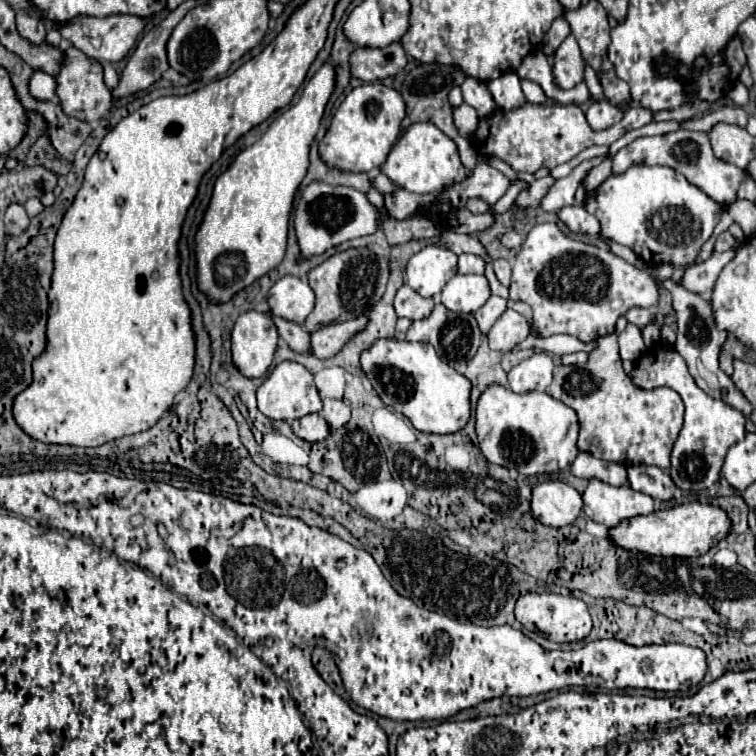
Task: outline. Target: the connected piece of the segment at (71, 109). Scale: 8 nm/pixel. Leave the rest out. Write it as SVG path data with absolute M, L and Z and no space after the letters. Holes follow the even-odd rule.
M70 46L66 50L66 62L62 64L58 80L58 98L62 104L62 110L66 116L84 120L84 122L98 122L102 116L106 116L112 108L112 92L104 86L102 80L102 66L96 60L90 60L82 50ZM72 48L72 50L70 50Z

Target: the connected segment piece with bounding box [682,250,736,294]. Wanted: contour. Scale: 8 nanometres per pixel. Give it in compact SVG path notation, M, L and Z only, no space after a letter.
M730 250L730 252L712 252L712 256L706 262L686 270L686 274L682 278L682 286L690 292L696 292L696 294L702 294L706 290L712 292L720 270L734 258L734 254L736 254L734 250Z

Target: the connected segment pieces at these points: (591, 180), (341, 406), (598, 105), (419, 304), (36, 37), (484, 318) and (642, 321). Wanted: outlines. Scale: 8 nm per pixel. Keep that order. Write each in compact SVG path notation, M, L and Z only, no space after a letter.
M606 156L606 158L604 158L598 166L594 166L594 168L590 170L590 174L586 176L586 190L588 190L588 192L594 192L596 186L600 186L610 174L612 174L612 160L610 160L610 156Z
M324 400L324 408L320 410L320 416L328 422L332 430L338 430L338 426L344 426L350 420L350 406L344 400Z
M610 100L594 102L586 112L586 118L588 118L588 124L592 130L604 130L604 128L616 124L618 120L622 120L622 116L624 116L624 108L612 104Z
M404 284L394 300L394 308L398 316L406 316L410 320L422 320L430 316L430 310L434 306L434 298L422 298L416 290L412 290L408 284Z
M18 12L16 14L18 32L34 44L40 44L46 38L46 24L42 18L34 16L32 12Z
M490 296L486 300L486 304L480 308L480 312L474 312L474 318L478 322L478 328L482 330L482 334L488 334L488 330L492 328L492 324L502 316L502 312L506 310L508 302L500 296Z
M630 308L624 318L630 322L630 324L636 324L638 328L644 328L646 324L650 324L652 320L652 310L648 308Z

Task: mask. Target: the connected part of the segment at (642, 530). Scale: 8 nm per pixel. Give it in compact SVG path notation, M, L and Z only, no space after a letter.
M688 502L682 506L656 510L648 516L634 516L626 522L620 522L618 526L608 528L608 538L612 546L624 548L624 550L638 550L642 554L650 556L700 556L706 554L718 540L728 536L730 532L730 520L724 510L712 504L700 504L700 502Z

